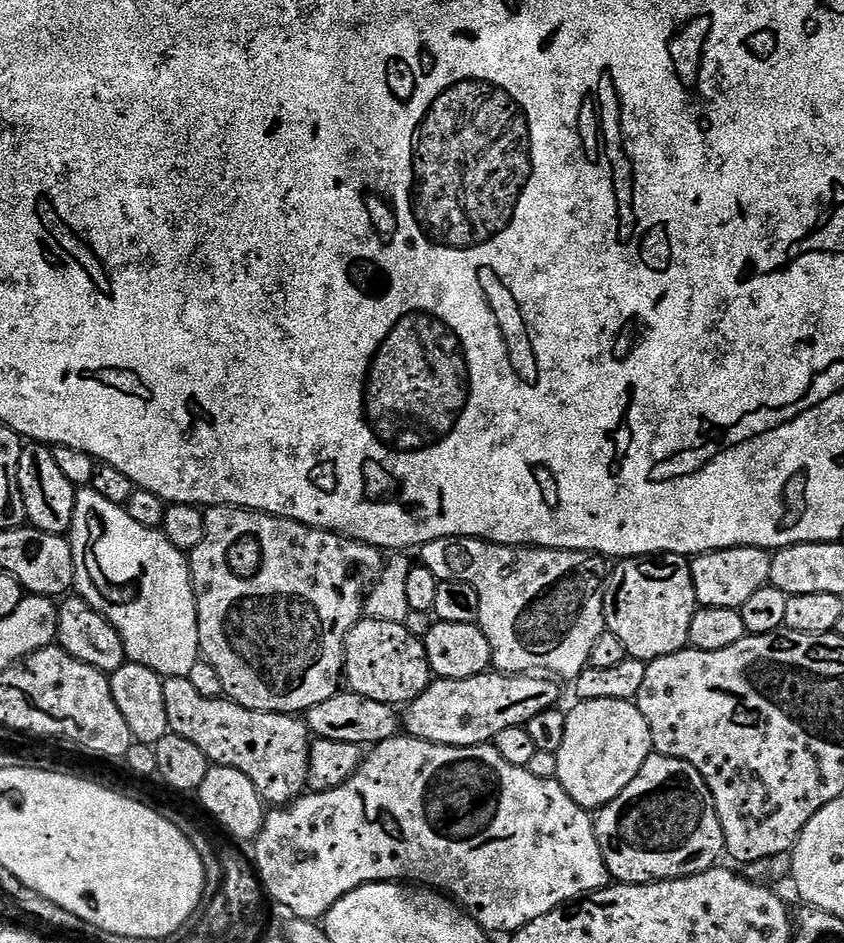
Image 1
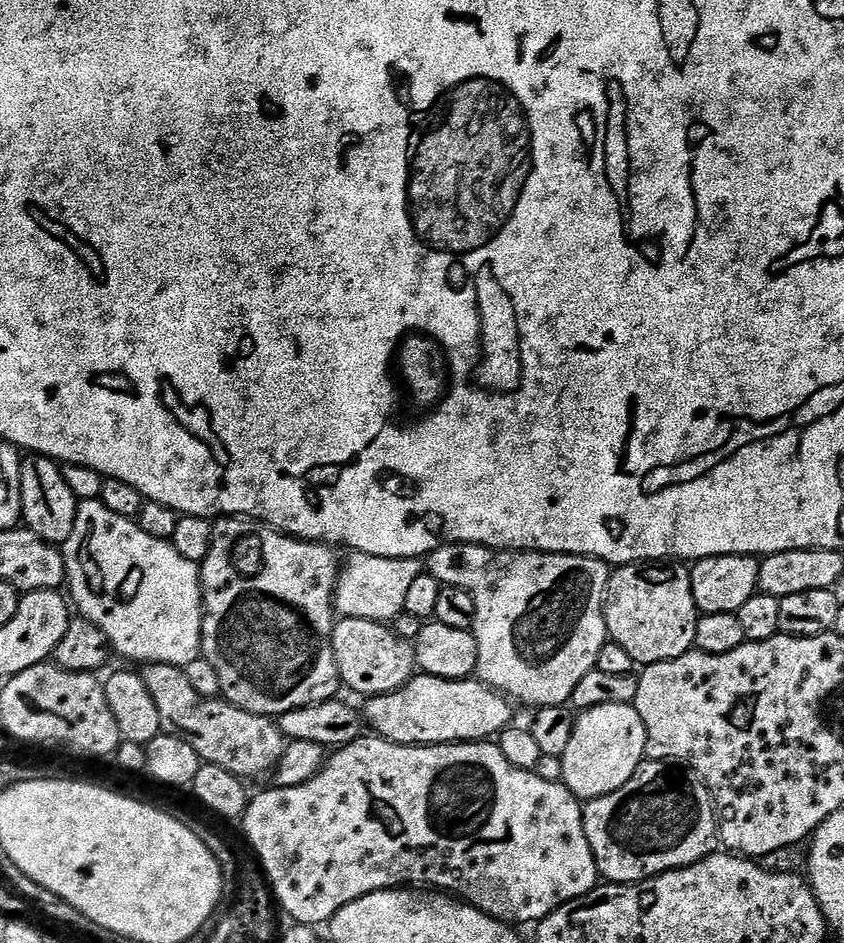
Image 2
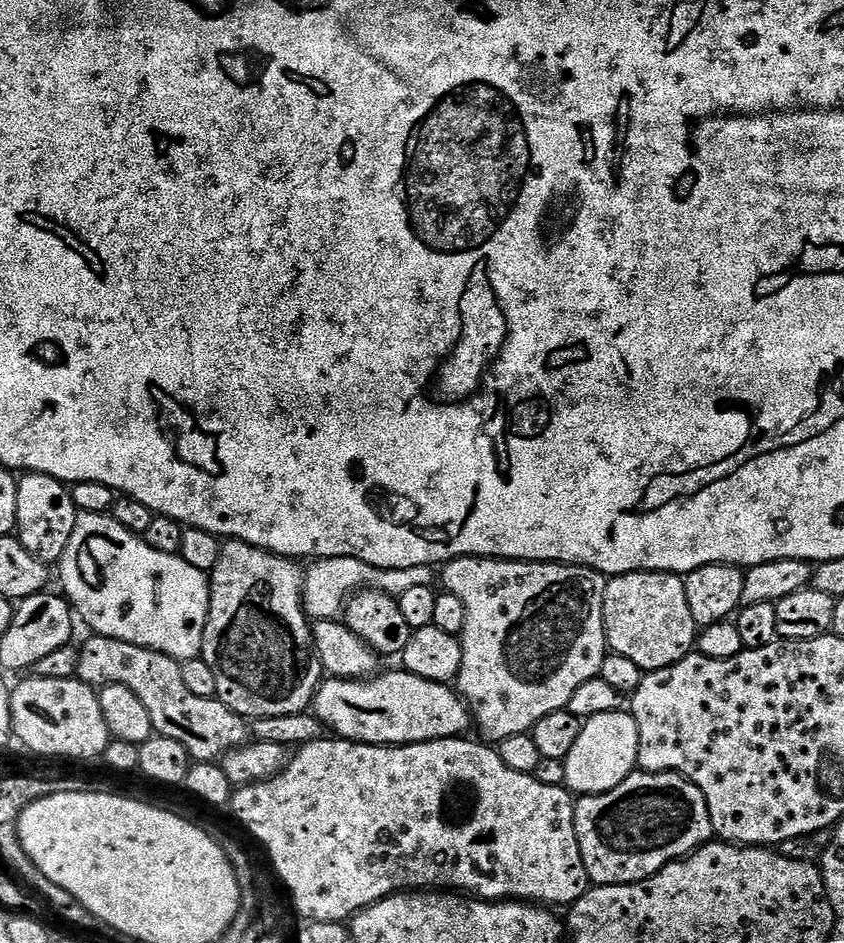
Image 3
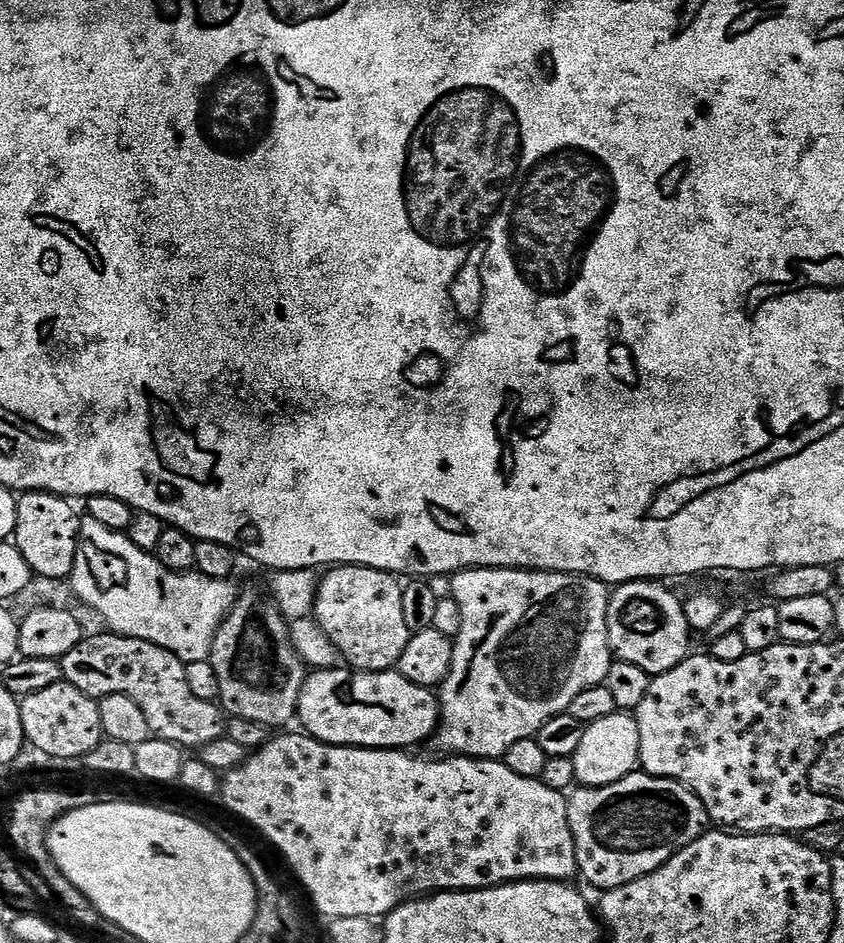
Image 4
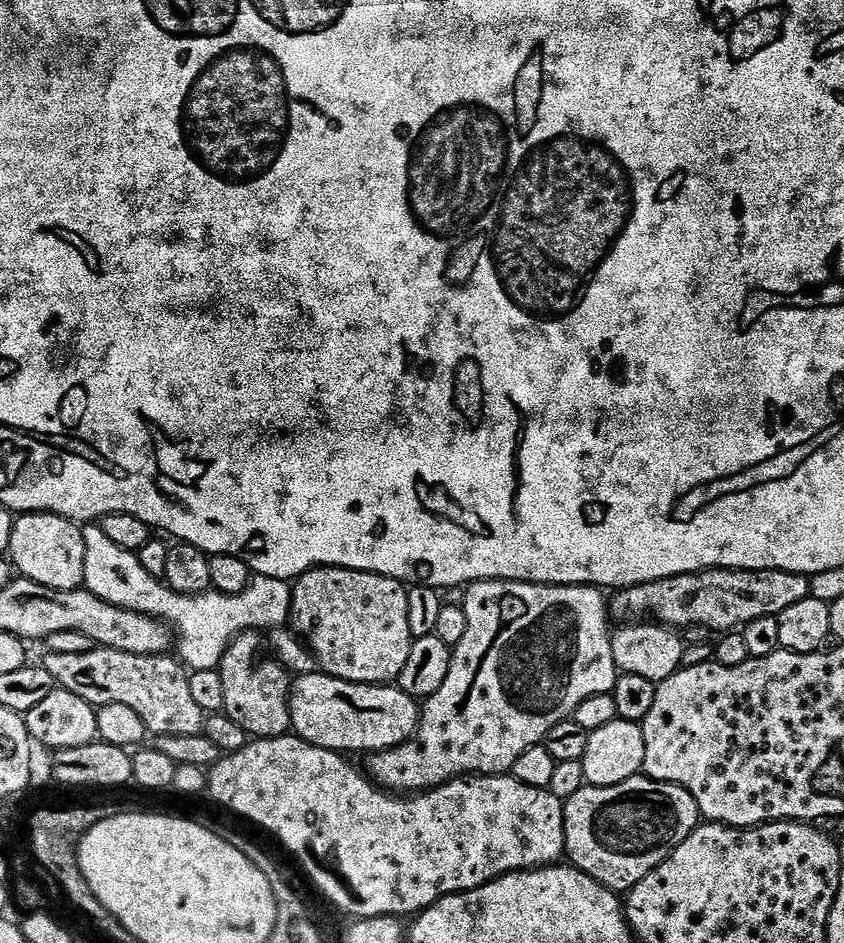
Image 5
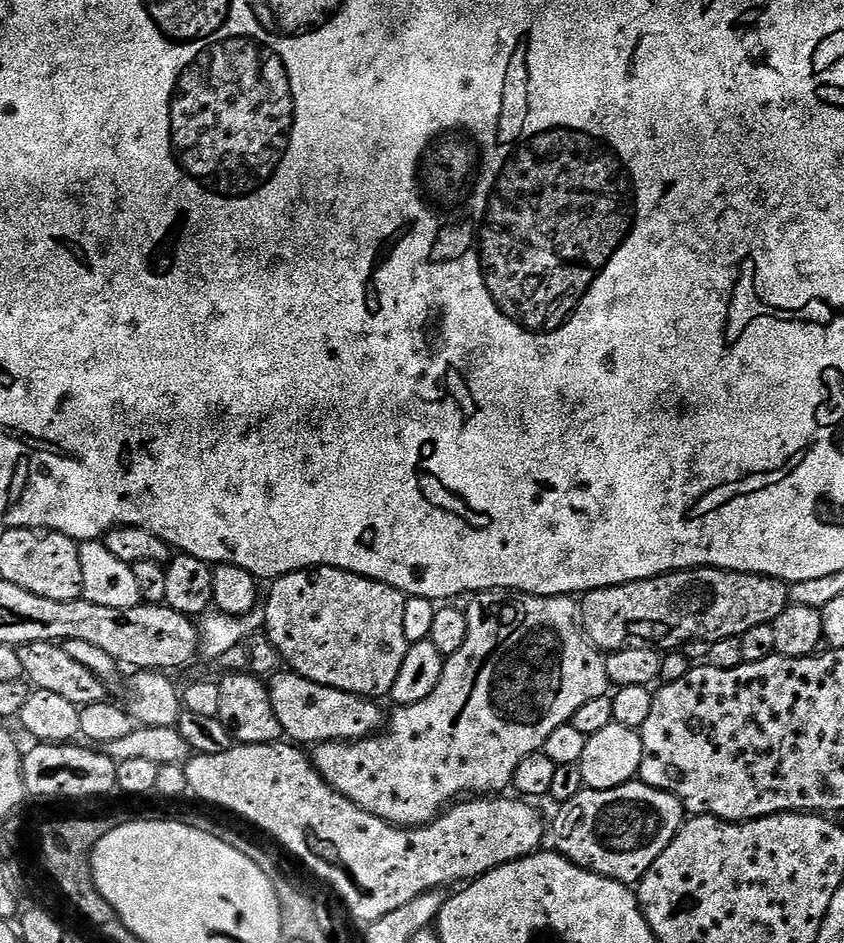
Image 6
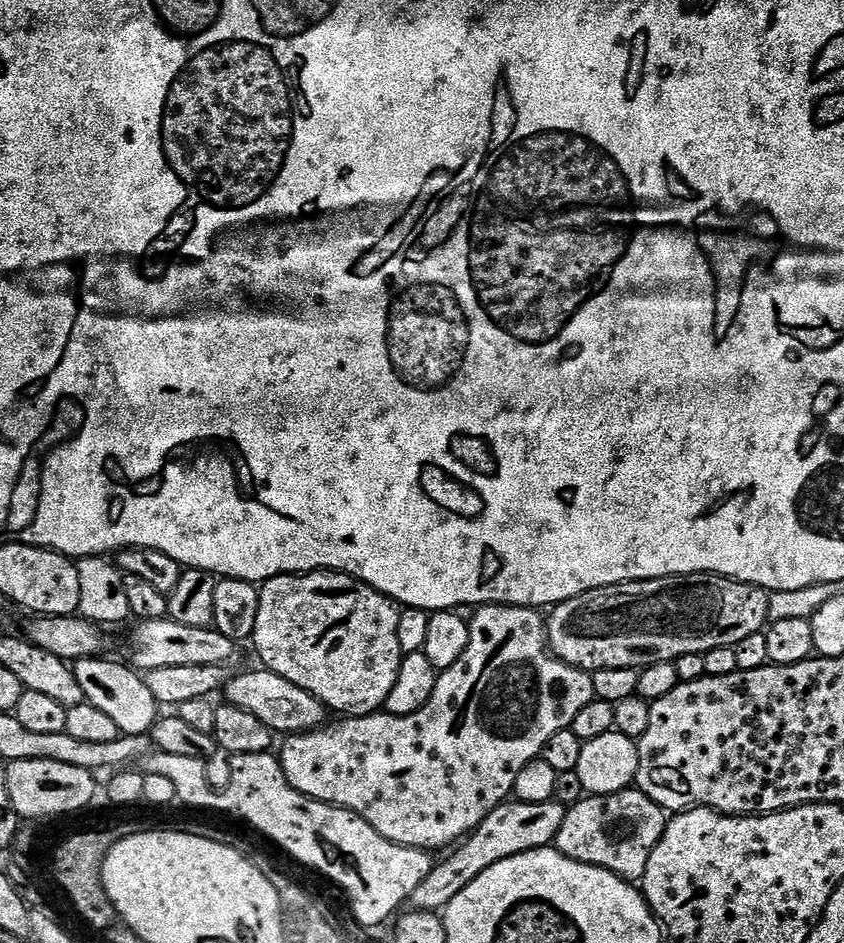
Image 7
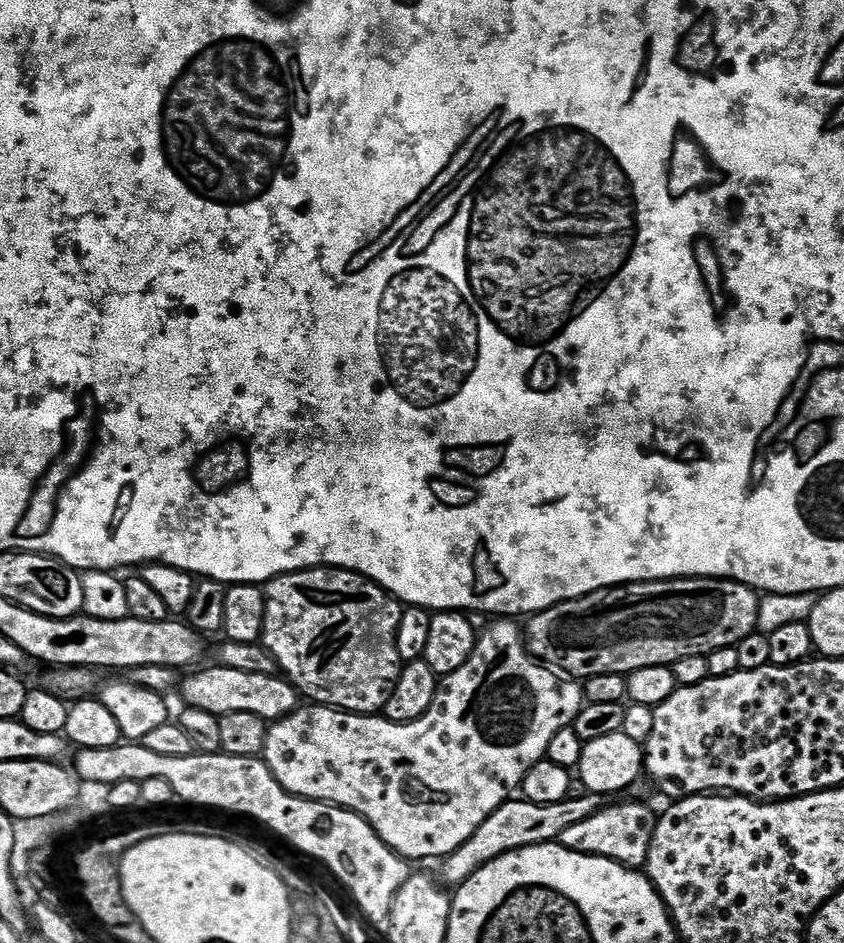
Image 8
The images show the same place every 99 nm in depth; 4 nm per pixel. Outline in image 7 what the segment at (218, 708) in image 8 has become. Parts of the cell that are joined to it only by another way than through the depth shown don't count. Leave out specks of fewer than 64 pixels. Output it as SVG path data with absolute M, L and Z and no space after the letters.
M241 671L239 674L233 675L232 681L226 686L227 692L227 703L253 712L265 726L271 728L276 734L310 732L313 728L321 727L329 719L329 717L327 718L329 709L323 700L317 698L313 692L307 692L302 686L282 678L277 672Z

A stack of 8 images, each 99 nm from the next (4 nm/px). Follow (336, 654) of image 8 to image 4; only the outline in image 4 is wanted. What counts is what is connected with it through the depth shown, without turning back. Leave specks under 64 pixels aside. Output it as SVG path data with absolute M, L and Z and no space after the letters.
M336 566L325 572L316 589L314 619L334 642L343 663L357 672L395 669L410 639L402 611L404 584L393 573L377 568Z

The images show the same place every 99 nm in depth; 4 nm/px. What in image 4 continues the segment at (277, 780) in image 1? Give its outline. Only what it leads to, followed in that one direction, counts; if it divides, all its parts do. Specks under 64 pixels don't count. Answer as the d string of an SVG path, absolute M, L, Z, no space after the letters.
M111 630L103 631L97 636L85 635L70 654L60 657L66 683L97 702L110 694L126 694L126 698L134 701L142 714L146 714L146 723L155 739L174 742L185 750L202 749L225 735L226 713L223 707L198 698L190 690L183 660L162 646L154 646L154 642L118 636Z

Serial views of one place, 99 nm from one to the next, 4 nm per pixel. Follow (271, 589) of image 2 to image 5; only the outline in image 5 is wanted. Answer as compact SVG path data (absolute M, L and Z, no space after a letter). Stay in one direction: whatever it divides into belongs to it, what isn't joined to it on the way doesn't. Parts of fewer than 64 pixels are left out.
M256 630L240 633L225 650L218 671L198 670L189 675L188 681L190 694L204 713L223 712L230 722L242 726L249 737L269 740L289 735L292 726L288 710L290 676L270 654L265 637L263 640L260 636L263 635Z

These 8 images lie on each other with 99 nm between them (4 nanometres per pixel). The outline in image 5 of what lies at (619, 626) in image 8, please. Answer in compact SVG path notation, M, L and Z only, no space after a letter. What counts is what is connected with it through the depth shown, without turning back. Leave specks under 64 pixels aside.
M705 570L651 580L648 584L634 584L617 591L613 595L616 597L610 600L610 616L613 621L620 620L616 622L647 618L673 630L703 628L709 633L727 634L743 629L745 624L754 622L754 618L780 616L786 606L802 602L809 594L809 577L797 572Z

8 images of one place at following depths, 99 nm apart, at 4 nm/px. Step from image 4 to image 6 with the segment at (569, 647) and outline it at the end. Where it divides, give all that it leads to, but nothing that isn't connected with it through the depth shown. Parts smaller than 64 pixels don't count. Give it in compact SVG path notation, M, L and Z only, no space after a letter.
M497 590L477 592L468 602L469 604L466 604L468 613L466 642L462 642L462 650L458 650L458 654L447 657L443 661L442 671L435 683L431 685L427 695L420 698L417 704L408 704L405 708L398 709L393 716L391 713L383 730L366 736L362 740L330 740L327 744L317 744L313 751L316 753L311 753L310 759L316 765L317 772L332 789L340 792L350 802L354 802L363 812L374 814L388 824L402 828L418 828L432 823L457 798L464 798L469 794L503 793L504 787L507 789L511 785L514 770L518 770L518 762L522 762L522 758L541 751L546 738L550 738L550 734L554 734L558 726L569 723L573 714L581 706L586 706L590 698L602 698L609 695L610 685L604 665L604 656L593 648L582 635L582 629L578 623L578 604L575 599L568 596L531 596L525 592Z

